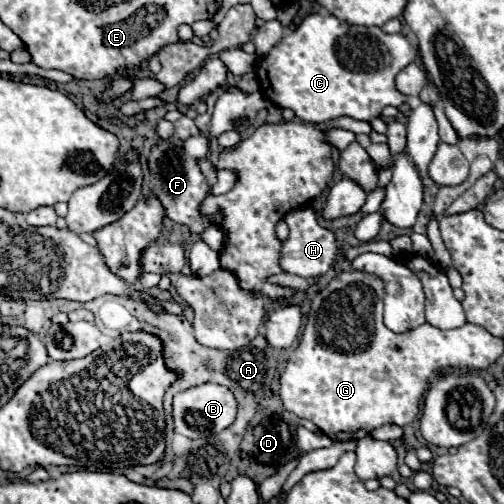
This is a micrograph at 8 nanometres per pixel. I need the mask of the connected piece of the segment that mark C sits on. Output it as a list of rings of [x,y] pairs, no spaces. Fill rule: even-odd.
[[[310,14],[302,24],[284,36],[266,56],[260,58],[256,76],[260,92],[280,108],[292,108],[302,122],[322,124],[338,116],[350,116],[356,120],[370,122],[380,116],[384,106],[400,106],[408,98],[396,90],[396,74],[416,60],[416,48],[402,34],[386,34],[380,28],[352,26],[338,20],[336,16]]]

